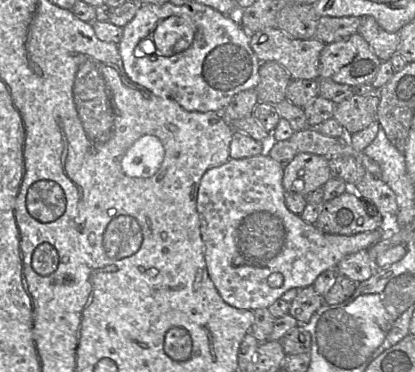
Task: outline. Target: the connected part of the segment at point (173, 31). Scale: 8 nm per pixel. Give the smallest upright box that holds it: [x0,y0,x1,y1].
[153,16,195,56]

